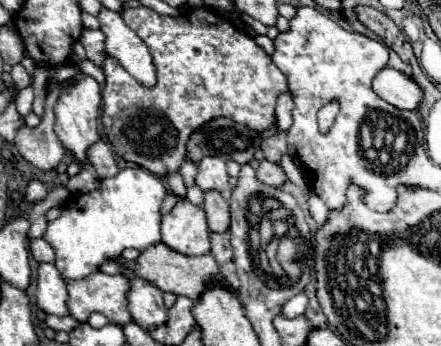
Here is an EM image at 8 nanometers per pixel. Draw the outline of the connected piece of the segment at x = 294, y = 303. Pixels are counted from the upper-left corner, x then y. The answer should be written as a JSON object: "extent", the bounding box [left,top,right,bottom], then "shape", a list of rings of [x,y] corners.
{"extent":[280,292,308,318],"shape":[[[302,292],[302,294],[290,298],[290,300],[284,304],[284,308],[282,308],[280,314],[282,314],[284,318],[296,318],[296,316],[302,316],[302,314],[304,314],[306,306],[308,306],[308,298],[306,298],[306,294]]]}

